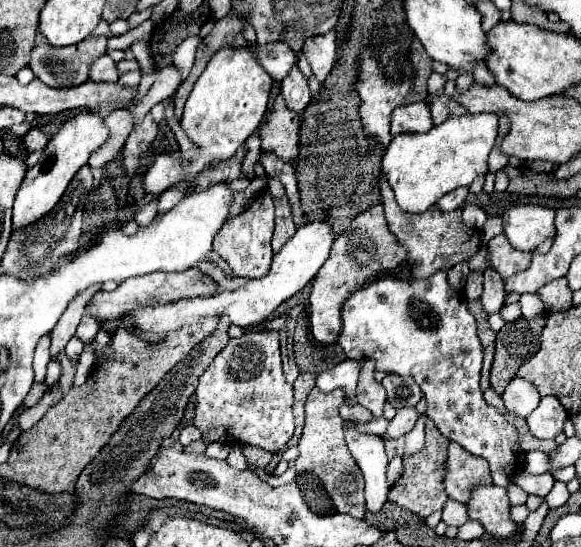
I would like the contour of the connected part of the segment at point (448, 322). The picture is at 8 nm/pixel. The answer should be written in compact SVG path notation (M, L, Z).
M439 270L427 280L403 280L393 274L381 274L373 278L369 284L361 286L351 294L351 298L343 306L343 332L339 334L339 346L347 354L347 358L363 360L375 358L375 368L387 374L411 376L423 390L427 398L427 416L435 422L435 426L445 434L445 438L461 444L467 452L481 456L491 466L493 483L498 486L511 484L511 476L523 468L525 452L519 448L515 428L499 414L493 406L483 400L483 392L479 388L481 374L481 358L483 348L477 338L475 318L467 310L465 296L455 292L447 282L449 270Z

